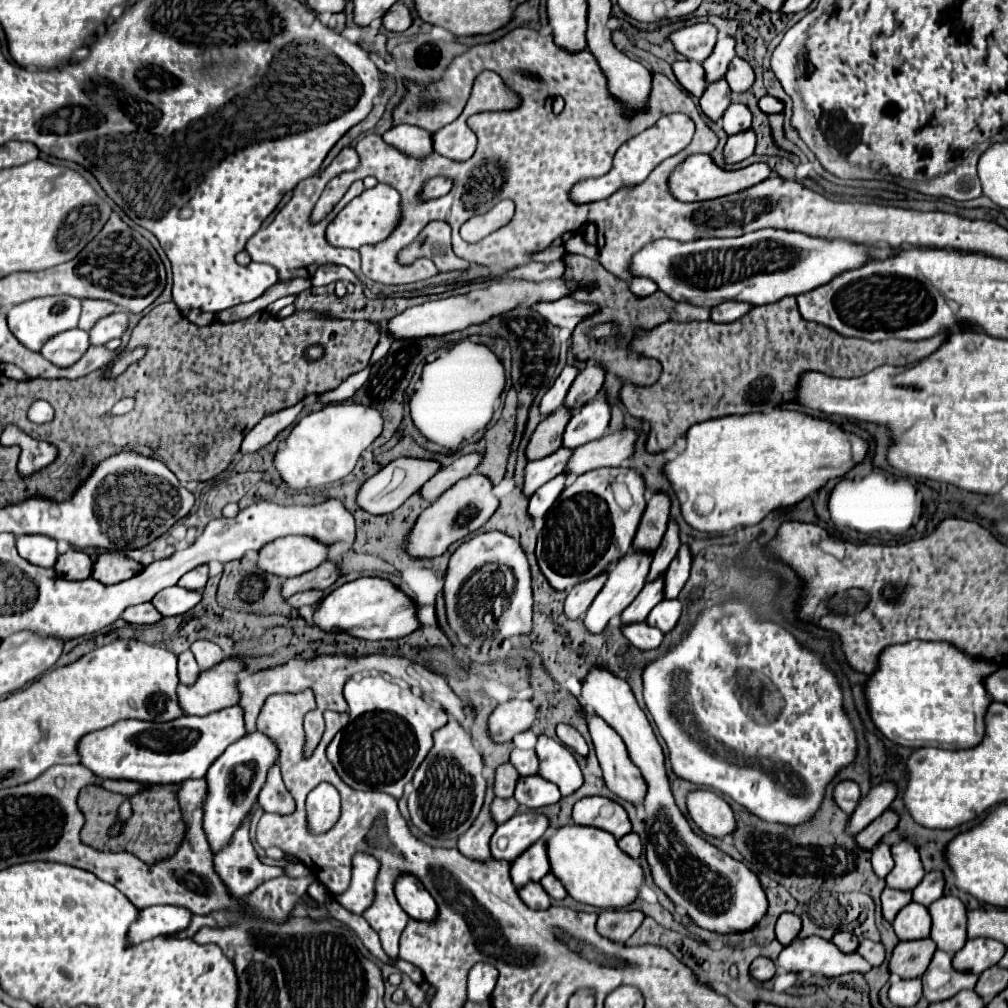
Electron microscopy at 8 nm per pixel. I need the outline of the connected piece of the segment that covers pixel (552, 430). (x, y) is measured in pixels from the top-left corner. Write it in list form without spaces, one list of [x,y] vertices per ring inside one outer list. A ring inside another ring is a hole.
[[[560,409],[554,415],[548,415],[548,419],[542,419],[542,423],[532,433],[528,447],[526,447],[526,459],[536,461],[552,455],[556,449],[560,449],[560,435],[564,433],[564,423],[572,417],[572,411]]]

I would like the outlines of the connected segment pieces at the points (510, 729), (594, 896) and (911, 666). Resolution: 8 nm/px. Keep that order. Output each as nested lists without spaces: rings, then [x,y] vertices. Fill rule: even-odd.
[[[506,701],[498,705],[492,715],[488,717],[488,731],[490,739],[494,743],[508,743],[512,741],[518,733],[526,731],[534,717],[536,717],[536,707],[532,701]]]
[[[558,827],[556,833],[546,839],[546,853],[552,875],[562,881],[568,895],[572,895],[580,903],[588,903],[600,909],[620,909],[630,905],[636,899],[638,885],[644,879],[640,863],[620,851],[616,839],[608,831],[596,827]]]
[[[948,643],[890,645],[878,655],[876,671],[864,687],[870,719],[886,739],[902,747],[974,747],[984,735],[984,711],[990,703],[984,677],[996,669],[996,663],[968,657]]]

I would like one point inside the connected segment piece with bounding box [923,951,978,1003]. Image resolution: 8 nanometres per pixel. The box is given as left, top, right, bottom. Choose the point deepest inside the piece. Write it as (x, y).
(940, 981)

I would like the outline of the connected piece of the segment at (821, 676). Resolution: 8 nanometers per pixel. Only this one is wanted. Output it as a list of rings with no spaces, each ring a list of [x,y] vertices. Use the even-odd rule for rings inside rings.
[[[732,599],[732,601],[724,603],[724,605],[716,605],[712,609],[706,609],[698,617],[694,629],[672,651],[668,651],[664,657],[652,661],[644,669],[642,679],[644,679],[646,707],[652,713],[654,723],[656,723],[660,735],[664,737],[664,741],[668,745],[670,763],[672,763],[674,773],[678,777],[682,777],[682,779],[688,779],[688,781],[696,783],[696,785],[706,785],[706,787],[712,787],[712,789],[732,797],[736,803],[744,805],[748,811],[760,815],[762,819],[768,819],[768,821],[774,821],[774,823],[784,823],[784,825],[796,825],[796,823],[808,821],[816,813],[816,807],[820,807],[820,803],[822,803],[824,785],[838,773],[840,767],[852,763],[852,759],[854,759],[856,737],[854,737],[854,731],[852,731],[852,727],[848,723],[848,717],[842,711],[842,691],[840,691],[840,685],[834,679],[832,671],[828,671],[824,667],[822,659],[816,653],[800,647],[798,641],[788,631],[784,631],[782,627],[778,627],[778,625],[774,625],[770,621],[758,621],[754,617],[754,613],[750,611],[750,607],[746,607],[746,603],[742,603],[738,599]],[[748,681],[766,681],[764,683],[766,695],[756,697],[756,699],[750,697],[748,693],[756,693],[756,691],[752,691],[752,683],[748,683]]]

